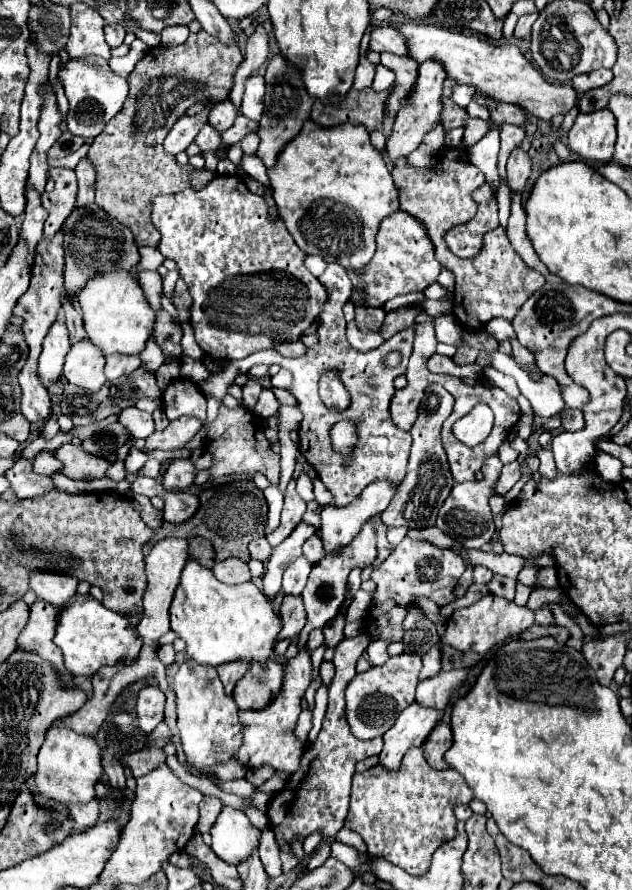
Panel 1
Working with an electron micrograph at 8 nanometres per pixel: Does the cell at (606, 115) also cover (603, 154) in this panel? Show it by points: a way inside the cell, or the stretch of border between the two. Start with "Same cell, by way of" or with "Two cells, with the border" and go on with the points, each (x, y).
Same cell, by way of (595, 150)

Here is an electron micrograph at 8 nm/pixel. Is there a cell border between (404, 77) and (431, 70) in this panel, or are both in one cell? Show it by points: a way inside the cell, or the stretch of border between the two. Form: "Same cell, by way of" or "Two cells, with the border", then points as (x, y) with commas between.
Two cells, with the border (386, 141), (391, 139), (395, 118), (399, 110), (404, 109), (409, 96), (414, 92), (420, 65)

